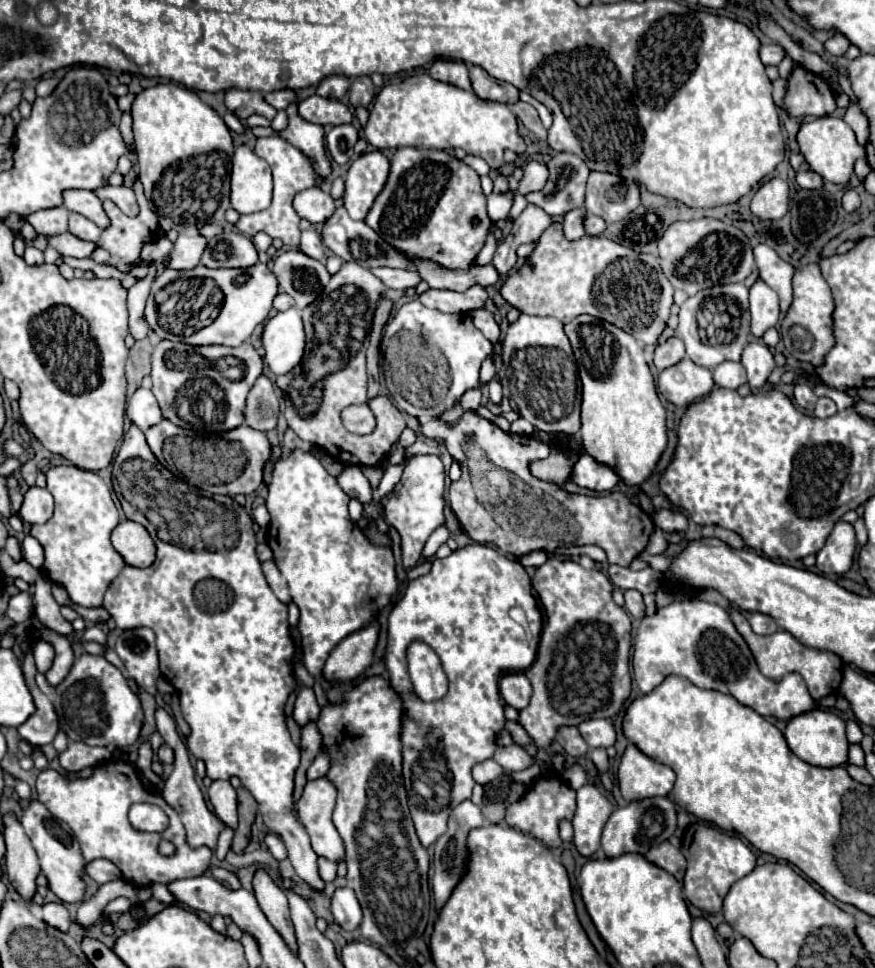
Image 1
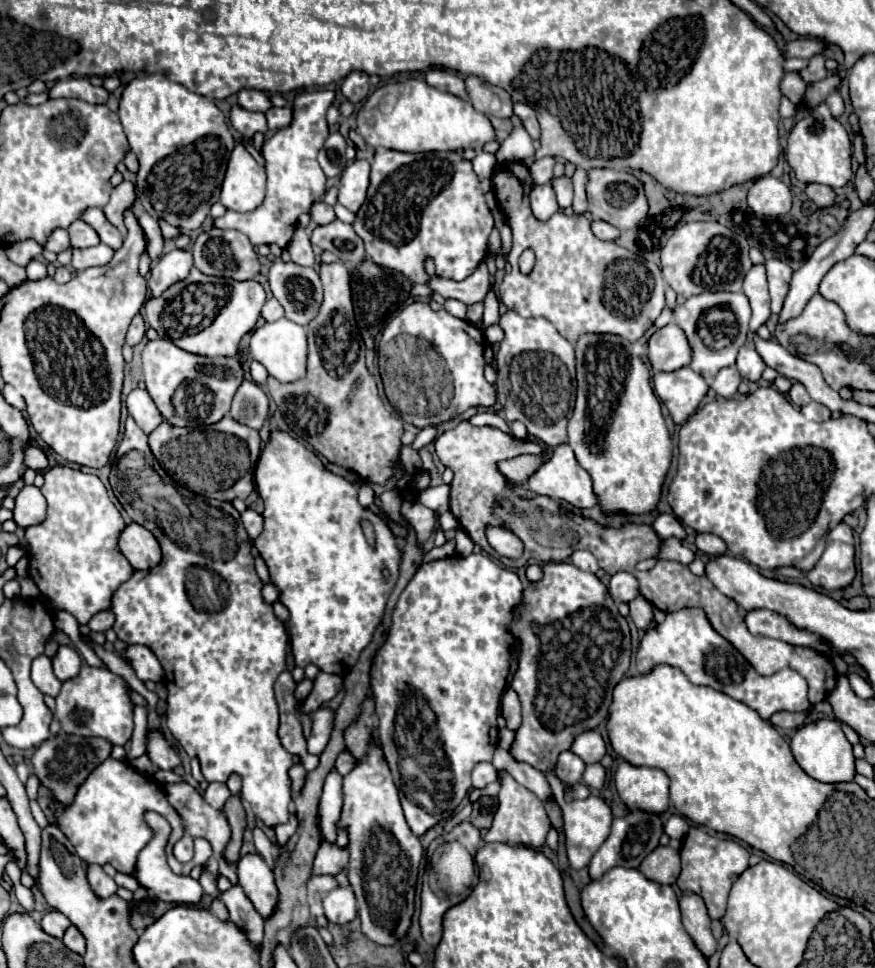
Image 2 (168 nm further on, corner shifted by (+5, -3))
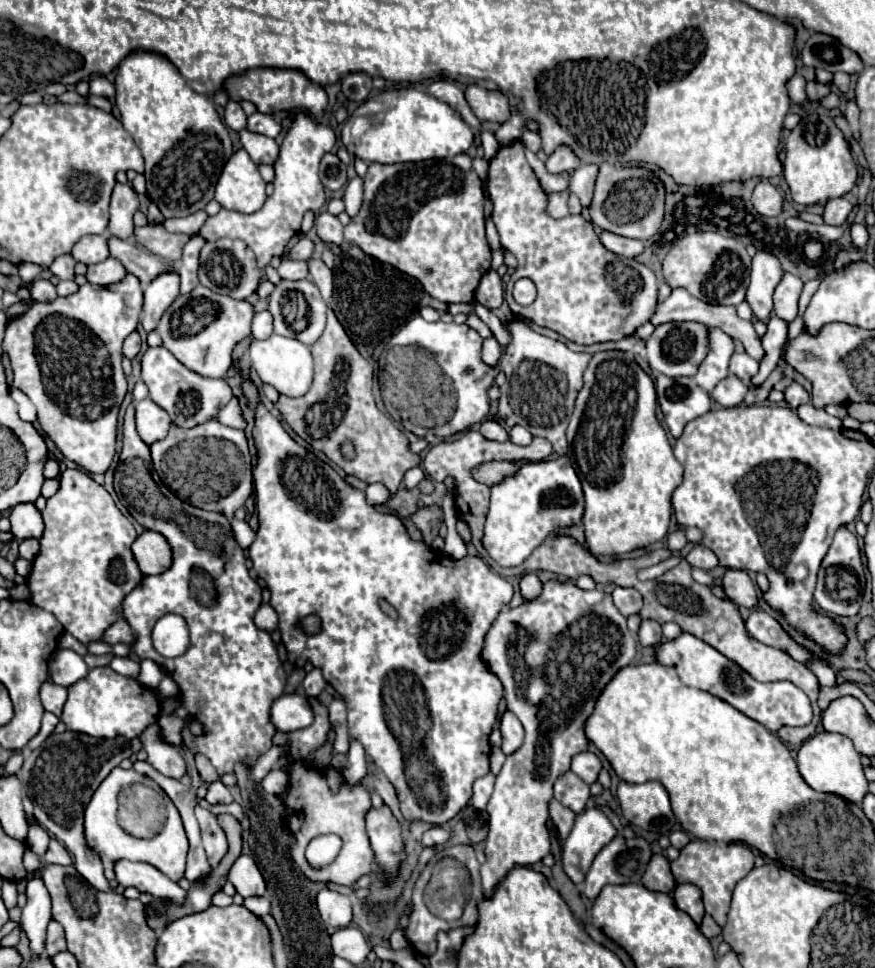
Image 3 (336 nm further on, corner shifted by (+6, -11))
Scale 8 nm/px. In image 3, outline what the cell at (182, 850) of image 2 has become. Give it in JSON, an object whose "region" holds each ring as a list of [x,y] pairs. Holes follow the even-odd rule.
{"region":[[[195,806],[195,816],[197,816],[199,826],[201,826],[201,840],[203,840],[209,864],[215,868],[221,862],[221,858],[227,854],[227,850],[229,850],[225,832],[219,826],[217,816],[211,810]]]}

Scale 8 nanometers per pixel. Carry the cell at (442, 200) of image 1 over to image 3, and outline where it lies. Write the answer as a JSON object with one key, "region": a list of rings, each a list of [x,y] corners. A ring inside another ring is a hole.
{"region":[[[459,154],[443,160],[369,164],[365,174],[365,200],[359,214],[345,226],[345,240],[359,246],[367,256],[417,278],[425,292],[441,302],[471,302],[481,276],[491,266],[491,250],[483,220],[483,182],[471,168],[471,158]]]}

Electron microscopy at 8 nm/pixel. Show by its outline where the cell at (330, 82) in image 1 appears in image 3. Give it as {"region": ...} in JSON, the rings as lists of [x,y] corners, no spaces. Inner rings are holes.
{"region":[[[297,112],[291,120],[287,136],[279,146],[279,156],[273,164],[275,168],[275,190],[265,200],[263,208],[253,214],[239,214],[231,210],[221,210],[217,216],[207,218],[201,226],[199,236],[205,240],[219,240],[219,238],[239,238],[249,244],[249,248],[257,256],[257,264],[265,268],[273,256],[281,256],[285,244],[301,230],[301,220],[307,210],[315,214],[325,204],[325,190],[319,180],[319,162],[325,152],[331,152],[335,146],[335,134],[329,126],[315,122],[307,112]]]}

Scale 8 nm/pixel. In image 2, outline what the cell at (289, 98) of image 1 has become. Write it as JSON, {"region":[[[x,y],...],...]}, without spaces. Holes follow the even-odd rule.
{"region":[[[250,88],[238,92],[238,106],[252,112],[266,112],[268,108],[272,108],[268,96],[264,96],[260,90],[250,90]]]}

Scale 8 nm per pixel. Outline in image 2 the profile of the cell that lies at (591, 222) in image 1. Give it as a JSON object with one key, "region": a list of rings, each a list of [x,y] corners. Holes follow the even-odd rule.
{"region":[[[594,220],[592,222],[592,232],[600,238],[600,240],[616,240],[620,236],[620,230],[616,230],[612,224],[602,222],[602,220]]]}

